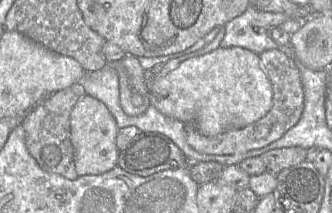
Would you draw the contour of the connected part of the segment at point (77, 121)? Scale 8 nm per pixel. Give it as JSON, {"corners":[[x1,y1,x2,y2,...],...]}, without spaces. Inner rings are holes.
{"corners":[[84,94,70,113,70,139,74,150,74,164,78,176,99,175,117,165,119,150,115,145,118,127,106,105]]}

